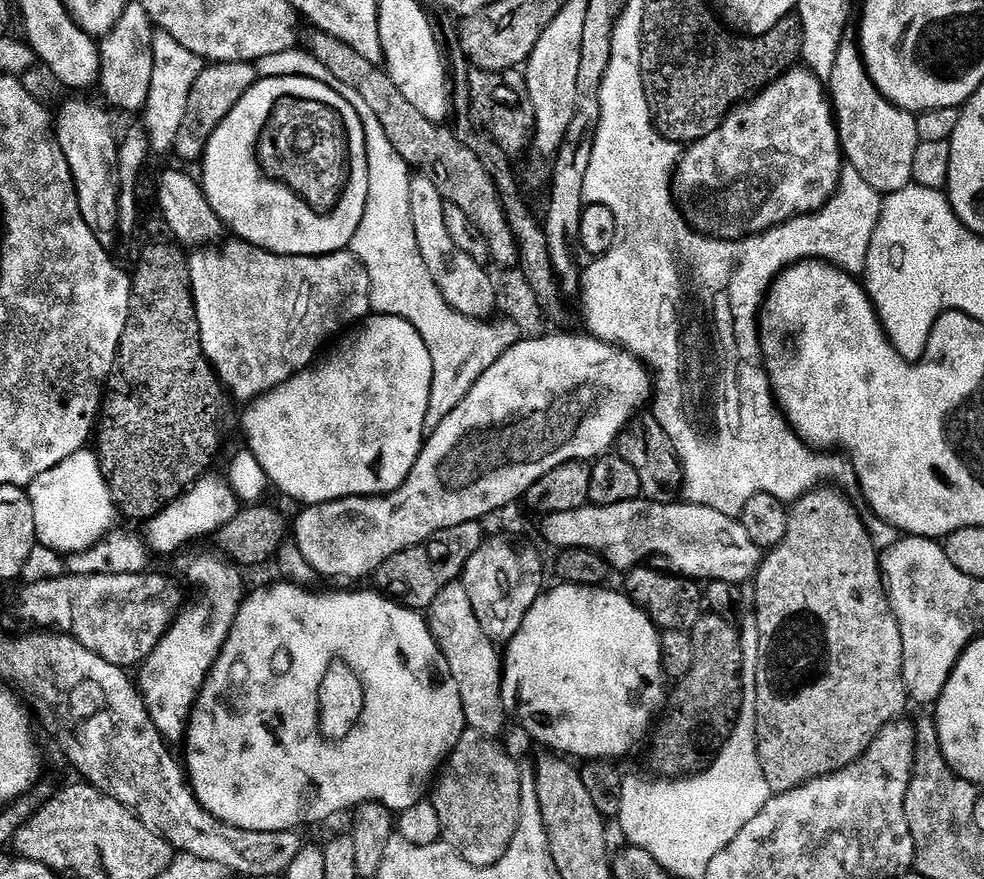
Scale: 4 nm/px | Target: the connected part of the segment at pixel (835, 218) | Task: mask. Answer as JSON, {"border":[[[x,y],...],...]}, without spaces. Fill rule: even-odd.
{"border":[[[848,164],[841,169],[838,187],[822,208],[807,214],[797,214],[781,224],[743,239],[742,260],[749,274],[736,270],[724,280],[724,308],[728,311],[724,324],[728,327],[729,342],[736,344],[739,340],[752,342],[757,339],[758,317],[765,304],[765,297],[784,269],[805,260],[819,260],[842,272],[863,273],[872,235],[880,221],[881,207],[881,193],[875,192],[870,182],[866,182],[862,174],[858,174],[858,170]]]}

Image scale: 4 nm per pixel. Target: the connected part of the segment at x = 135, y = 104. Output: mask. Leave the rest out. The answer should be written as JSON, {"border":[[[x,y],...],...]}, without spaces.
{"border":[[[138,2],[129,3],[112,31],[99,41],[100,78],[98,88],[104,91],[107,103],[113,109],[121,108],[124,112],[139,113],[147,105],[150,86],[154,78],[154,54],[152,38],[154,25],[149,20],[146,10]]]}

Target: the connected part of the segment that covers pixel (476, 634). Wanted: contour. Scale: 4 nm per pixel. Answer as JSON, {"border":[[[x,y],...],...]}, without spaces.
{"border":[[[463,583],[446,585],[434,598],[430,609],[430,627],[440,646],[441,654],[447,658],[450,670],[456,675],[466,709],[465,725],[469,729],[477,728],[475,731],[479,735],[499,737],[505,731],[504,712],[500,709],[502,656],[501,653],[496,653],[497,645],[479,625],[470,604],[470,595],[464,589]]]}

